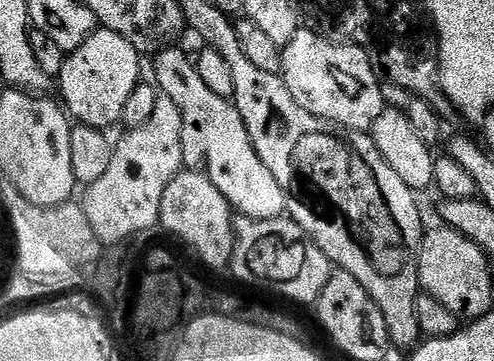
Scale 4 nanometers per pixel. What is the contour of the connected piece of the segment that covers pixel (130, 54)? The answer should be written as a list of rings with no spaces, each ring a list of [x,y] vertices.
[[[98,28],[77,51],[67,54],[57,79],[57,89],[63,96],[66,112],[80,125],[88,125],[106,131],[110,125],[119,125],[123,119],[125,103],[129,95],[141,84],[139,77],[141,54],[128,39],[122,38],[111,29]]]

